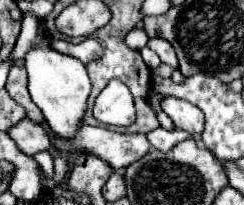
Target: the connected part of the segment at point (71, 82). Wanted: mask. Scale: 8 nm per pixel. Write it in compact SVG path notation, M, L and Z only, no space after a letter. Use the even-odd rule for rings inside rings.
M35 44L25 54L25 70L29 74L29 94L31 94L33 102L45 114L49 128L59 138L71 138L73 132L81 124L81 118L83 118L85 106L87 106L87 98L91 92L91 82L85 72L85 64L77 58L55 52L51 46Z

